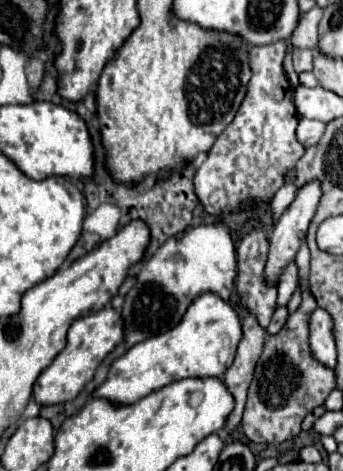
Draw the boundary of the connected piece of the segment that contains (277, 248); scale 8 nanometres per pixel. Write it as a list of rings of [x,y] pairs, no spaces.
[[[319,182],[305,184],[297,194],[289,210],[281,216],[279,224],[269,236],[269,264],[265,264],[265,276],[279,284],[283,268],[295,260],[295,254],[305,238],[307,226],[317,210],[321,198]]]

